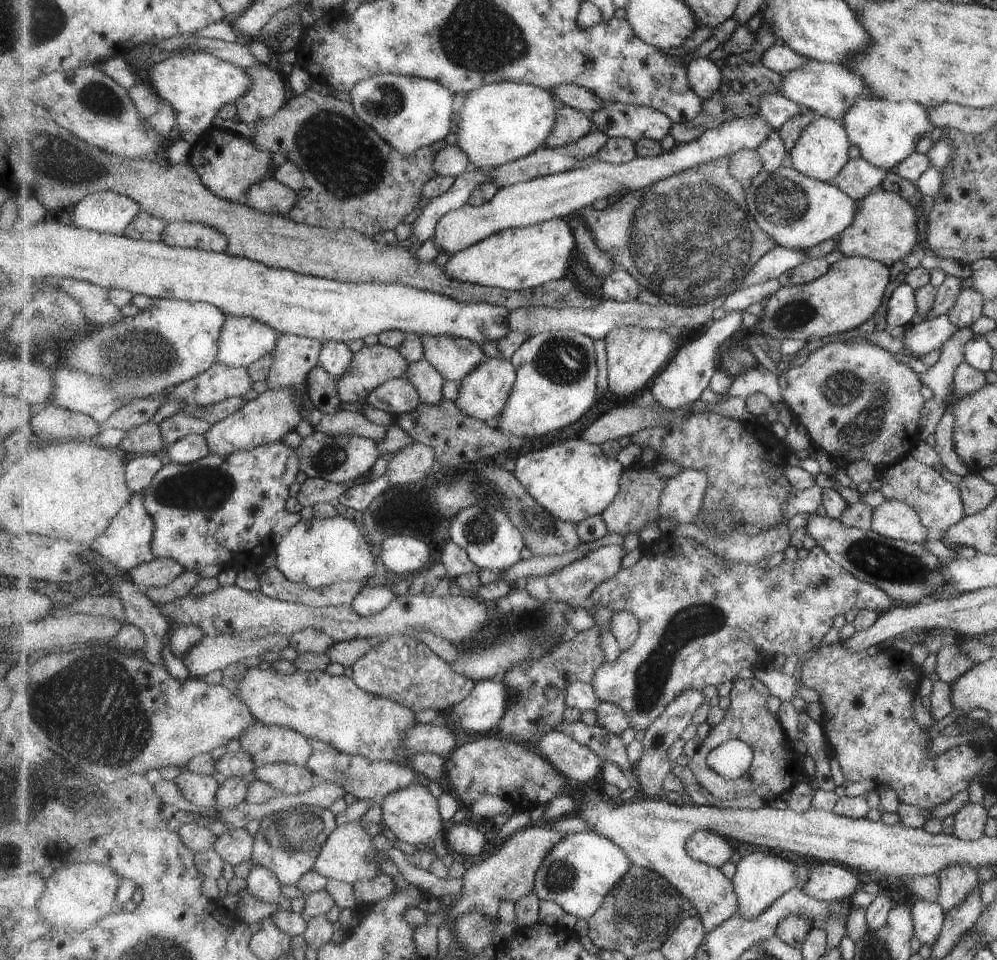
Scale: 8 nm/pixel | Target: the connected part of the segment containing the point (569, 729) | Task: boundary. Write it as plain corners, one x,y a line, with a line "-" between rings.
580,719
572,723
563,720
557,726
557,731
561,731
577,742
592,748
603,762
619,765
629,774
635,773
636,764
627,758
627,747
625,748
621,736
600,724
589,725

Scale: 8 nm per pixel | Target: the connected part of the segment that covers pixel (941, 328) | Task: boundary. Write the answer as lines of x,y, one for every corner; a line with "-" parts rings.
943,313
905,327
900,341
909,355
921,358
929,351
939,349
956,330
956,326

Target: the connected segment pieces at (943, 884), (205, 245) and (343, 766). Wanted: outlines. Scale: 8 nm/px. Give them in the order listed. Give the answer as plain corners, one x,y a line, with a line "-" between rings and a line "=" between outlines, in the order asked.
957,863
946,866
935,875
940,884
936,902
944,912
961,904
973,892
973,884
979,884
975,869
970,864
=
170,222
163,233
163,242
174,247
226,252
228,238
219,229
203,223
=
311,739
314,753
308,760
309,768
325,781
340,784
349,795
357,800
372,800
381,806
384,798
394,790
399,790
415,782
415,771
405,764
391,761
372,761
359,755
348,755
337,750
331,743

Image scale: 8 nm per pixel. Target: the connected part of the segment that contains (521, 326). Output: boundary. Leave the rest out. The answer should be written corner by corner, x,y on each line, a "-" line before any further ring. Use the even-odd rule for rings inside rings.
717,297
702,305
675,305
665,302
664,305
649,305
637,301
619,302
615,299
607,299
599,303
596,307
575,308
565,307
564,309
555,309
551,307
521,307
510,311
507,326
510,331
525,333
528,337
547,332
550,330
571,329
581,334
590,336
592,339
604,339
611,330
617,327
636,326
646,329
661,329
679,331
683,328
697,328
703,326
713,318
713,310
723,308
728,297

